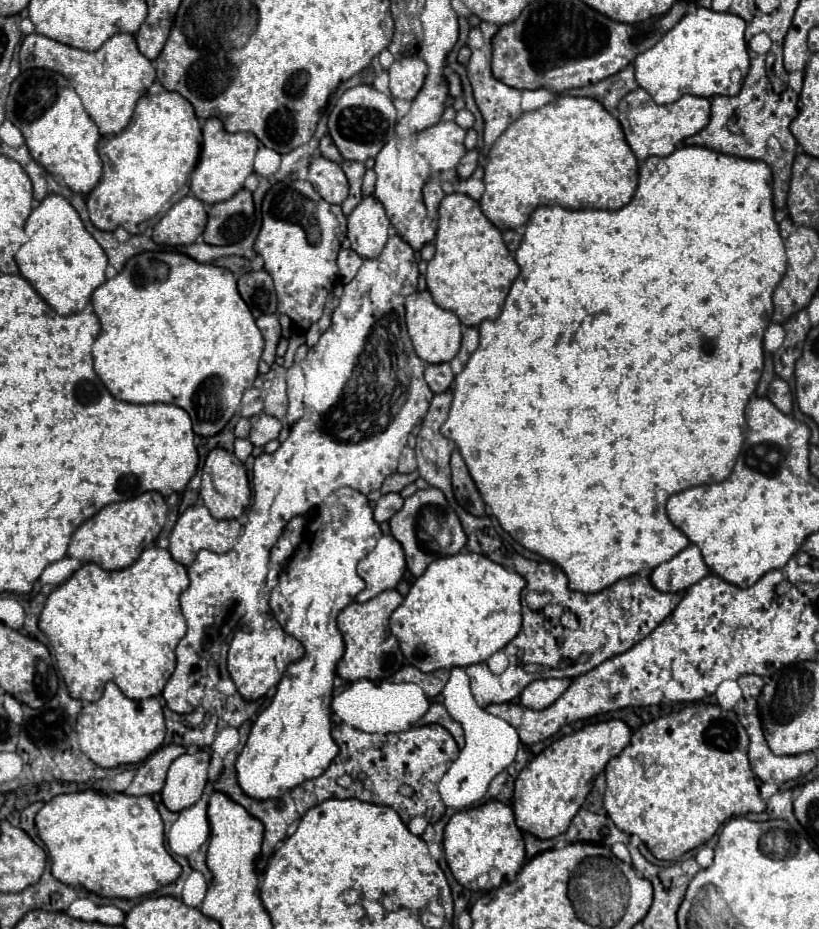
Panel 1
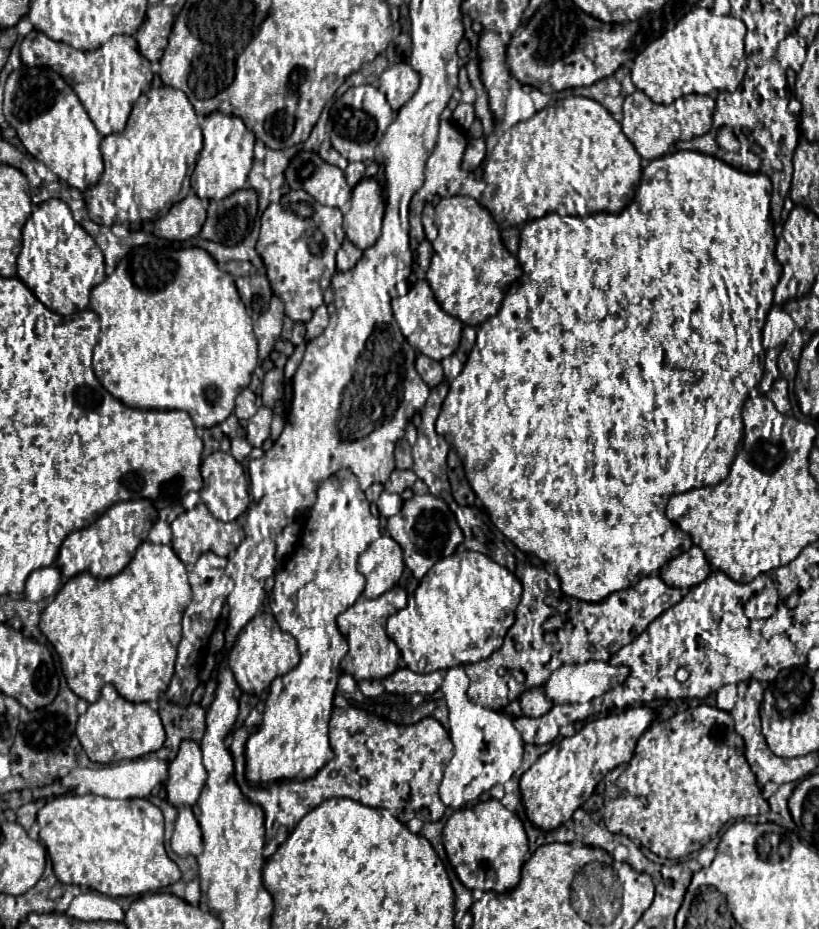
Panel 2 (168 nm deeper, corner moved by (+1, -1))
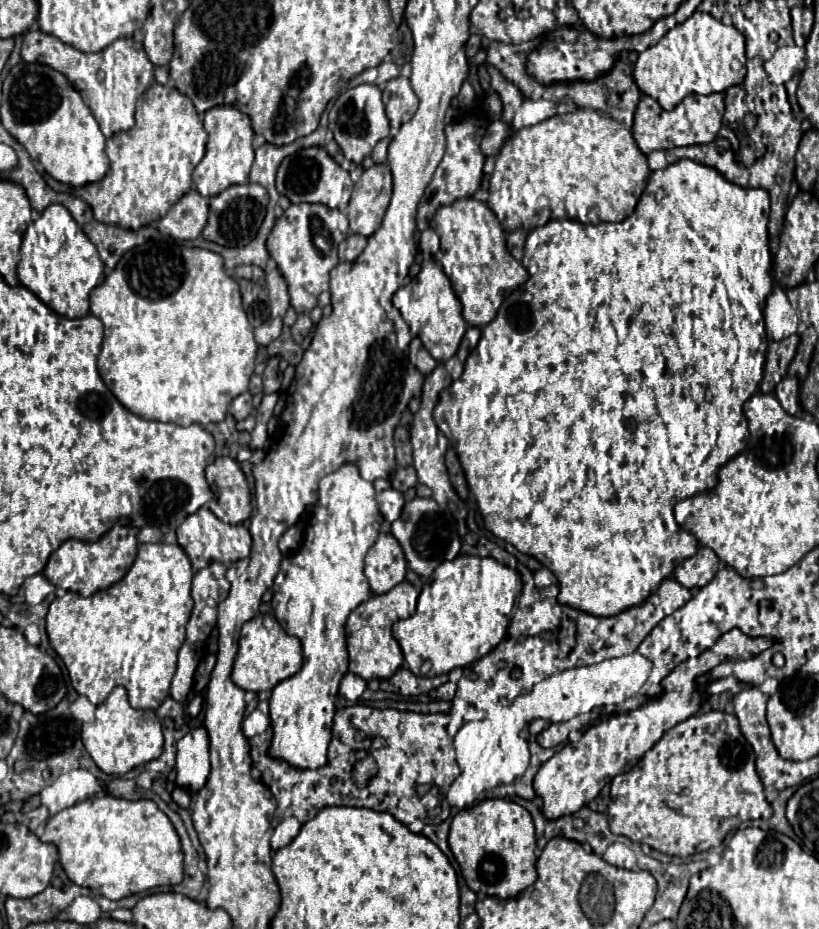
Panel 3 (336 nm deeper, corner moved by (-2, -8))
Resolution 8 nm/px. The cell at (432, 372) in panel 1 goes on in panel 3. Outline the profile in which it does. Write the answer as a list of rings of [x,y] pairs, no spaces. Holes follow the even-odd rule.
[[[414,339],[410,345],[410,361],[422,375],[428,375],[428,371],[432,371],[432,367],[438,365],[438,361],[430,357],[430,353],[420,345],[418,339]]]

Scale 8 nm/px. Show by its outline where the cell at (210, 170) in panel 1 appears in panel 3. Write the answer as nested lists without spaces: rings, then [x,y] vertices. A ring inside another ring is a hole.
[[[220,105],[204,113],[204,129],[208,133],[208,143],[204,159],[192,173],[194,189],[200,191],[200,195],[204,197],[212,197],[220,195],[220,191],[228,189],[230,185],[248,183],[248,171],[254,163],[254,147],[252,147],[254,131],[250,127],[248,115],[240,113],[230,105]]]

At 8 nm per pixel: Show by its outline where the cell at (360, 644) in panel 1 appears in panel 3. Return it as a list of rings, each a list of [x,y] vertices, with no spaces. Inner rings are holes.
[[[402,581],[384,595],[372,595],[368,601],[360,603],[346,621],[346,643],[350,653],[348,671],[370,681],[370,679],[390,679],[402,665],[404,657],[398,641],[392,637],[392,625],[400,619],[410,617],[408,593],[416,593],[408,581]]]

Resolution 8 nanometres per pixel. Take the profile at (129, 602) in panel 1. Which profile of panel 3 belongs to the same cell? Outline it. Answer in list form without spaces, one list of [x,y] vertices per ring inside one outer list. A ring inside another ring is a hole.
[[[144,543],[138,547],[136,561],[122,581],[104,591],[96,591],[90,597],[68,591],[64,597],[56,597],[50,603],[50,611],[46,615],[50,645],[64,661],[78,695],[100,705],[114,687],[124,687],[128,691],[130,705],[136,709],[156,709],[166,697],[170,697],[170,681],[176,673],[178,649],[184,643],[184,627],[194,607],[190,595],[192,575],[192,565],[180,545]]]

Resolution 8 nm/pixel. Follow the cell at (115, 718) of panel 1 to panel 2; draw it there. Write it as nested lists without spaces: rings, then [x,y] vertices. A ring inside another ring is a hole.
[[[105,684],[97,702],[93,702],[85,714],[79,716],[75,730],[81,746],[91,762],[113,764],[119,760],[133,760],[159,750],[165,742],[165,730],[157,710],[151,704],[133,704],[117,694],[113,684]]]

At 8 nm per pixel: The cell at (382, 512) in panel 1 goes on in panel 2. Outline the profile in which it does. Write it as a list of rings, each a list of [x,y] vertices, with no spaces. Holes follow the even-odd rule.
[[[383,490],[377,500],[377,508],[379,508],[381,516],[385,516],[385,518],[395,516],[401,510],[401,506],[403,506],[403,498],[399,494],[391,494],[387,490]]]

